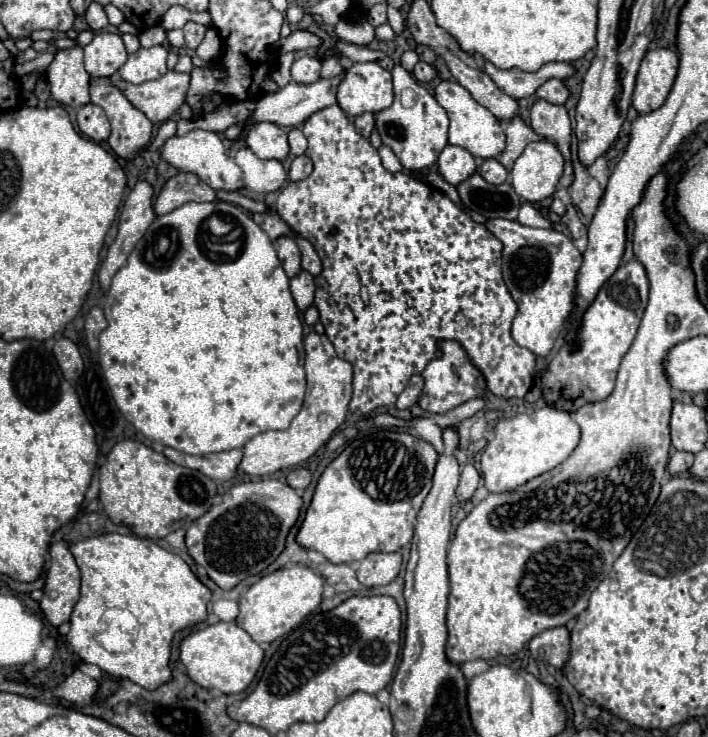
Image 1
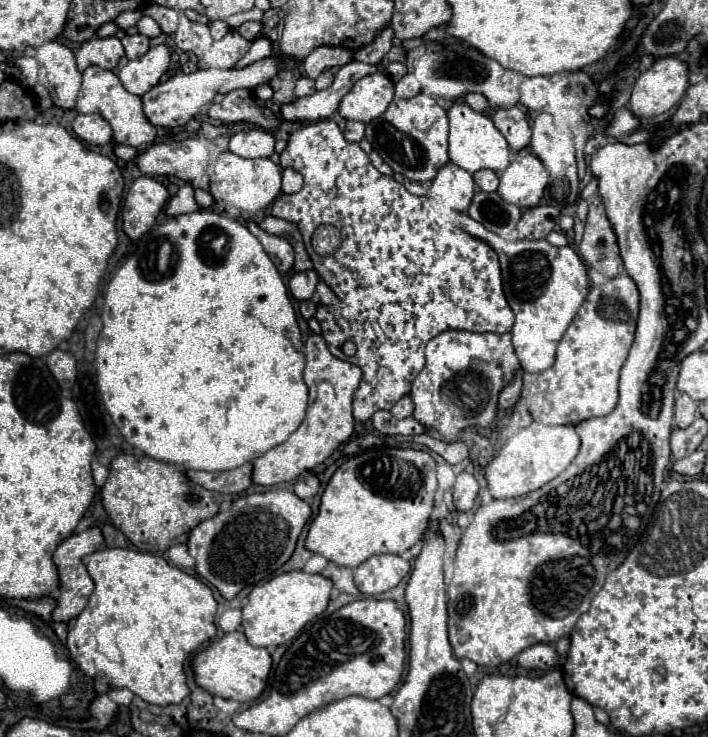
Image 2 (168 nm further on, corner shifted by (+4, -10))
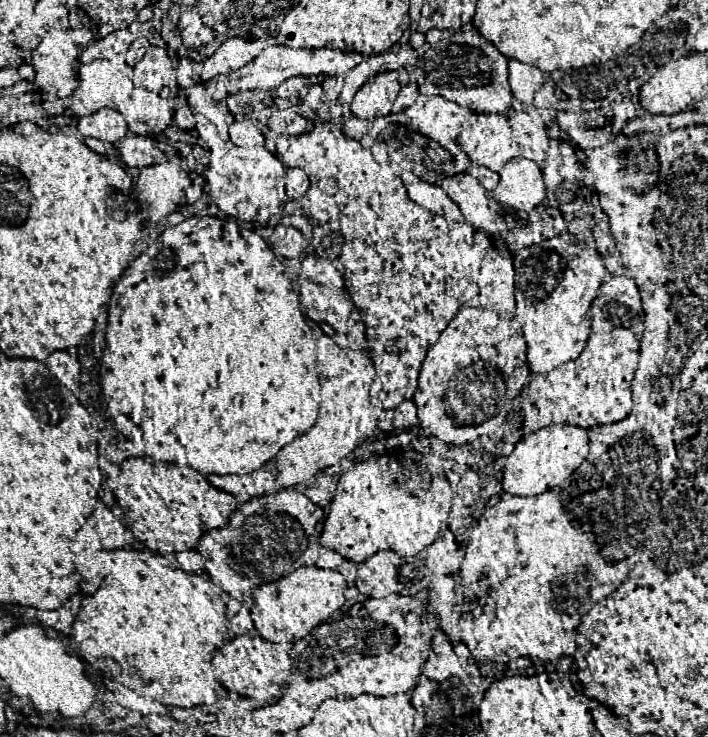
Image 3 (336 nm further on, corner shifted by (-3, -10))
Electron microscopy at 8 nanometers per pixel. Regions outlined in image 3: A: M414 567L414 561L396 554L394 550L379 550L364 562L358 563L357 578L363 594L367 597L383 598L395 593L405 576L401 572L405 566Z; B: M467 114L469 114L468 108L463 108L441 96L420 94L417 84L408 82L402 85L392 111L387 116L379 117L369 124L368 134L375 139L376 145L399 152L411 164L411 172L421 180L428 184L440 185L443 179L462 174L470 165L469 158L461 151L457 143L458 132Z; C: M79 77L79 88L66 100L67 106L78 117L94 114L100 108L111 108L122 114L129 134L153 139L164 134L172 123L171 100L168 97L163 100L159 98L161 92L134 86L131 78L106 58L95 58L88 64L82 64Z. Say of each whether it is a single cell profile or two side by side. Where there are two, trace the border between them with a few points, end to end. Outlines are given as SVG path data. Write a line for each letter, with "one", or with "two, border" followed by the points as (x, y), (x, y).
A: one
B: two, border (420, 94), (408, 107), (392, 111)
C: one

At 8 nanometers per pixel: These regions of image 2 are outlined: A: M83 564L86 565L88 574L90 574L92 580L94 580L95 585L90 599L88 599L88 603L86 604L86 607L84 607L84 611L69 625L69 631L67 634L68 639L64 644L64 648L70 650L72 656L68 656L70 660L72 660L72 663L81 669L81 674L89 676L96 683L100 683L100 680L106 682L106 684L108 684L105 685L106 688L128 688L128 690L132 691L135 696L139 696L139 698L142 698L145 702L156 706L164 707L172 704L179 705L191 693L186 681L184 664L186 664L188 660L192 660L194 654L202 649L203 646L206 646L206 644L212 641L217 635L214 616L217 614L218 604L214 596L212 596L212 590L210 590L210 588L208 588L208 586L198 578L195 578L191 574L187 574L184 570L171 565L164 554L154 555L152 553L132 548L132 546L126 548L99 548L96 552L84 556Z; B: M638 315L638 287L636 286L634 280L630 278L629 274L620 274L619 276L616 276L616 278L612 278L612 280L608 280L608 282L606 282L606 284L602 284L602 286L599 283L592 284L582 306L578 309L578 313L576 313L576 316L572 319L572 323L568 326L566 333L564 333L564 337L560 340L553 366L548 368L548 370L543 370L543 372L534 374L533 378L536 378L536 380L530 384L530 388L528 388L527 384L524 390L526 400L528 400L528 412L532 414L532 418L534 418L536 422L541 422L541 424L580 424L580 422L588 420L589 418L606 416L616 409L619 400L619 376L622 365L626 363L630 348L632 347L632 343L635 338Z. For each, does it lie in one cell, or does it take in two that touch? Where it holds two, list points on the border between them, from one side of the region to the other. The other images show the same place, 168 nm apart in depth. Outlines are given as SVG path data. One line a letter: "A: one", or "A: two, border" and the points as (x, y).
A: one
B: one

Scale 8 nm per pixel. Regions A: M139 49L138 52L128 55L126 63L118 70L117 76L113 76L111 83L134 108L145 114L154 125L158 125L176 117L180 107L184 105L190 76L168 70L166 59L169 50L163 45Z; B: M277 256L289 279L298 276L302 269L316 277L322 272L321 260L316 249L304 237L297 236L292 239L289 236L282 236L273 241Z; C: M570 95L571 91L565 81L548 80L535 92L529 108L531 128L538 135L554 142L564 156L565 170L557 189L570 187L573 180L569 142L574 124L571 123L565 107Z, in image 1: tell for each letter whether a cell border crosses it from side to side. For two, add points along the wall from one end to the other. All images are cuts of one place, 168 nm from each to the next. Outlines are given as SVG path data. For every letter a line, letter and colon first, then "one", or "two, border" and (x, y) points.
A: two, border (169, 71), (166, 71), (156, 79), (137, 84), (130, 83), (121, 76), (117, 76)
B: two, border (295, 239), (294, 241), (300, 254), (300, 264), (303, 268)
C: two, border (534, 98), (542, 97), (551, 103), (564, 105)

